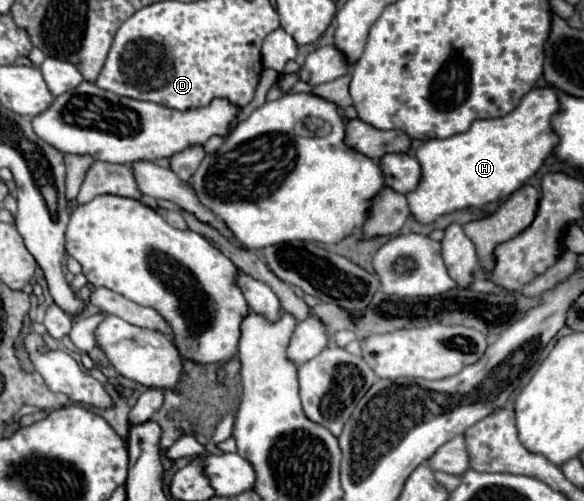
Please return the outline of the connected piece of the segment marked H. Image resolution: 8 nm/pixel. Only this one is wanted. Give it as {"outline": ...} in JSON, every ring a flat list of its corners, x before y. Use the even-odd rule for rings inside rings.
{"outline":[[552,87,532,89,520,105,498,119,476,119,472,127,448,139,430,139,416,149,422,177,414,191,406,193,410,213,420,223,432,223,446,213,482,207,508,199,544,163,556,145,550,117,556,113,556,91]]}

